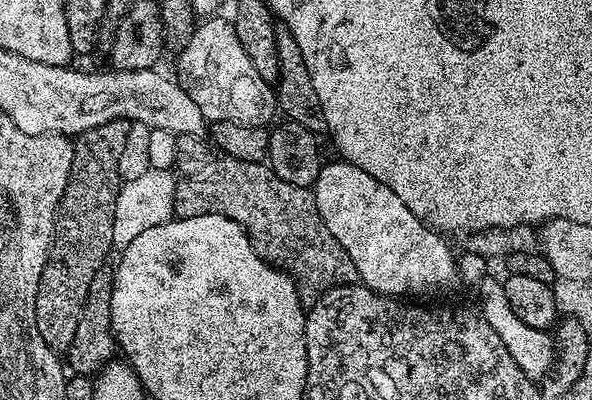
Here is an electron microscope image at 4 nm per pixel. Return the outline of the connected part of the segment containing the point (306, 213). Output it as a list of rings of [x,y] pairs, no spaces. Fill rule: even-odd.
[[[223,156],[219,160],[216,167],[212,167],[212,171],[197,174],[194,177],[182,177],[178,181],[176,187],[176,195],[174,196],[174,212],[179,217],[195,217],[196,215],[224,215],[228,219],[232,219],[250,236],[250,242],[254,245],[254,250],[260,254],[270,265],[275,269],[281,269],[283,273],[289,273],[294,278],[298,286],[298,296],[303,302],[310,303],[315,299],[327,293],[329,289],[333,289],[335,285],[349,285],[358,281],[358,272],[354,266],[354,258],[350,256],[347,249],[340,244],[332,235],[330,226],[322,213],[318,210],[318,198],[313,188],[305,189],[304,187],[295,187],[290,189],[290,183],[284,183],[284,179],[280,179],[280,175],[276,175],[271,171],[269,164],[261,161],[241,161],[240,159],[232,159],[228,156]]]

